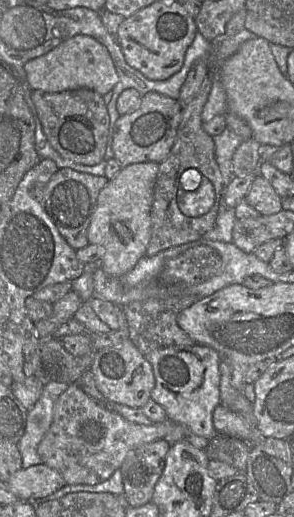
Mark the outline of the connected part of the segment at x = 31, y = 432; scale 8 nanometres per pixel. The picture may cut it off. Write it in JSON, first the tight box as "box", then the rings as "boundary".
{"box":[17,382,68,468],"boundary":[[[47,382],[38,401],[28,409],[25,433],[17,444],[22,457],[22,468],[42,463],[37,452],[38,445],[50,428],[57,399],[68,387],[67,383]]]}

